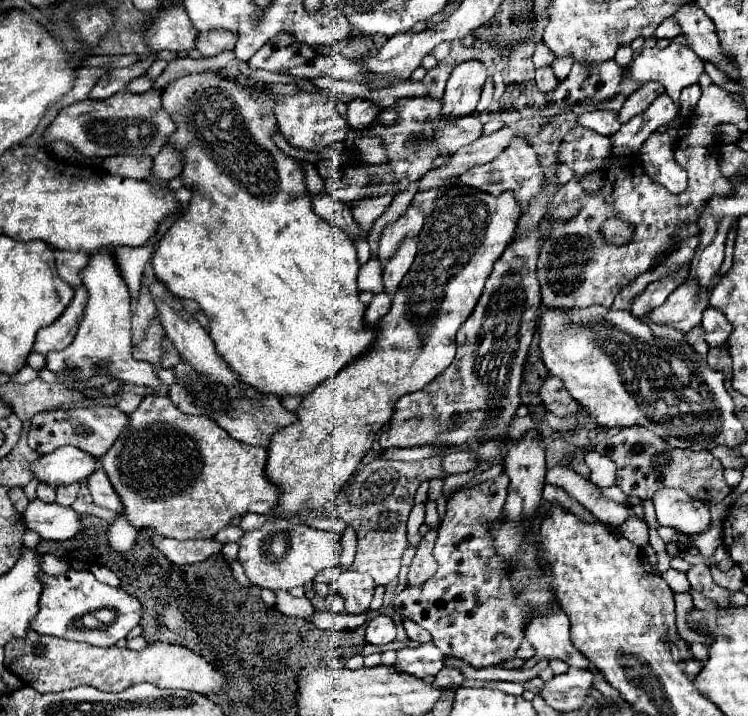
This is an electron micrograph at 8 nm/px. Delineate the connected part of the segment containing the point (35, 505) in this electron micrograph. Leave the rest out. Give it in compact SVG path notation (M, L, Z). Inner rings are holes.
M32 500L24 510L24 524L44 540L70 540L80 532L80 516L60 504Z

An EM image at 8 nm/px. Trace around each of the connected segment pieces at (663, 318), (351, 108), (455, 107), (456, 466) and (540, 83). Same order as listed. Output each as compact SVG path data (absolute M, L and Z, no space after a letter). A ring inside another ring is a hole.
M684 284L678 286L660 308L648 312L648 320L678 328L686 334L700 324L704 308L708 308L708 294L700 294L698 298L696 284Z
M354 98L348 102L348 124L352 128L366 128L370 122L374 122L376 114L380 112L380 108L376 104L372 104L370 100L362 100L362 98Z
M468 60L458 64L446 84L446 94L442 98L444 116L466 116L476 110L486 80L486 66L478 60Z
M446 452L446 460L442 462L442 468L448 474L460 474L460 472L476 470L476 464L472 464L472 456L468 456L466 452Z
M552 66L536 68L536 78L534 80L536 80L536 86L542 94L550 94L556 88L556 76L554 76Z

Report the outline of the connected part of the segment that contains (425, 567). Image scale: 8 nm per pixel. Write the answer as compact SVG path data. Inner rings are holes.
M430 530L426 536L422 536L416 556L410 564L408 572L408 584L422 584L436 572L436 560L432 556L432 548L436 542L436 530Z

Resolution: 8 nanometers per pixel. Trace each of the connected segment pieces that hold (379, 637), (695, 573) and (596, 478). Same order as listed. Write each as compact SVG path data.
M374 616L366 628L366 642L370 644L388 644L396 638L396 626L390 616Z
M698 562L698 564L692 564L690 570L688 570L688 580L690 580L690 586L700 590L706 598L712 598L716 600L716 604L732 604L730 598L728 598L728 590L726 588L720 588L714 580L712 580L712 574L710 574L710 568L706 562Z
M588 450L584 454L584 460L586 464L590 466L592 474L590 474L590 480L598 486L612 486L614 484L614 474L616 474L616 466L612 466L612 460L602 456L602 454L596 454L594 450Z

